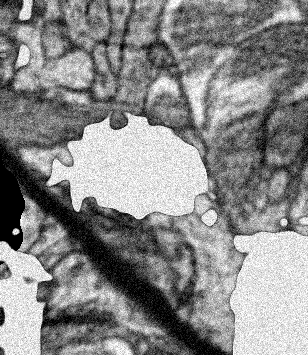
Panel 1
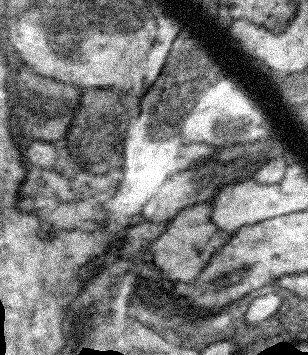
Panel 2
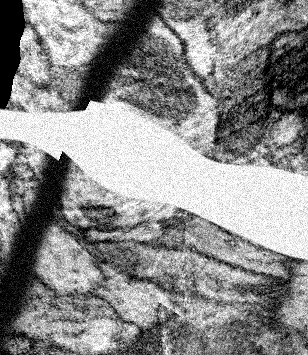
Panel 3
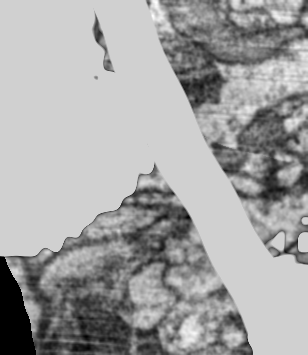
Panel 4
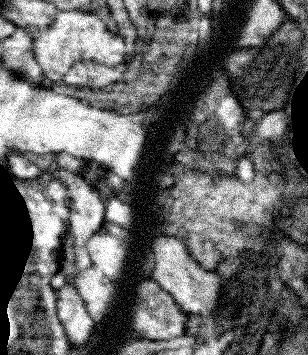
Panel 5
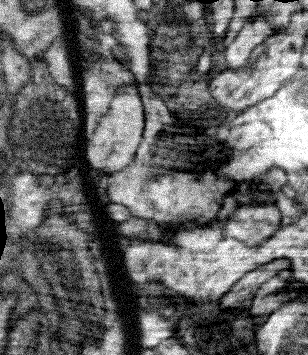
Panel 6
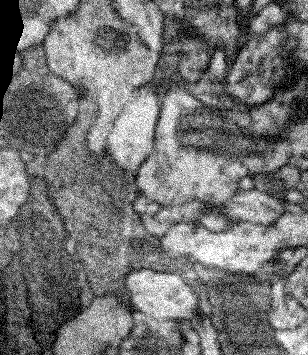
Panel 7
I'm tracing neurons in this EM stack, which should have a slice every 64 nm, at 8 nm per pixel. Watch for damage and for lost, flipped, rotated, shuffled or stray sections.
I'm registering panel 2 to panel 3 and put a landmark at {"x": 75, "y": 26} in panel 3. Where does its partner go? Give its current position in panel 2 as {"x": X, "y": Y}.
{"x": 280, "y": 31}

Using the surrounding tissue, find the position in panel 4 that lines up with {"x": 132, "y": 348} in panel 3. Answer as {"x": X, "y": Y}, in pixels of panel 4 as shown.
{"x": 167, "y": 347}

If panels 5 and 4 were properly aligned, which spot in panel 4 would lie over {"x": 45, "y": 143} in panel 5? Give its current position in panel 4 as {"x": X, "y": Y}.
{"x": 299, "y": 86}

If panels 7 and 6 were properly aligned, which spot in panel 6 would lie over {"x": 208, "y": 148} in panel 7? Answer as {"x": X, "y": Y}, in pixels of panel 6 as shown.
{"x": 187, "y": 167}

